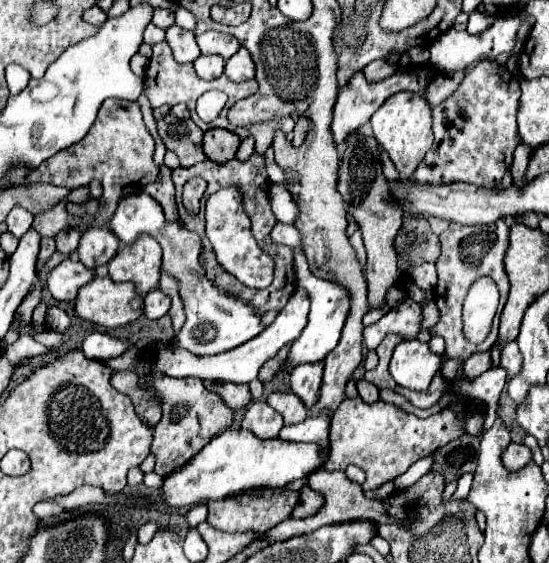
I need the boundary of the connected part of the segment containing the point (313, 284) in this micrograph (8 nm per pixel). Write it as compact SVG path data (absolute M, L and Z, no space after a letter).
M295 248L293 250L293 258L295 258L295 276L297 276L297 284L303 284L305 290L309 290L311 296L311 312L309 312L309 324L303 330L303 334L297 338L297 344L291 346L289 356L287 356L287 366L293 370L295 366L301 366L305 362L323 362L325 356L337 346L341 330L339 330L339 320L341 320L341 328L343 322L347 318L349 312L349 294L339 286L339 284L331 284L327 280L321 280L317 276L313 276L309 272L307 260L303 250Z

